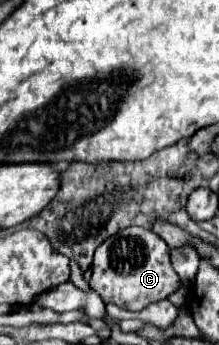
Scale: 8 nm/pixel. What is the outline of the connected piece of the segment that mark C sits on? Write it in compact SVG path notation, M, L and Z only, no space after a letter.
M124 228L110 236L94 252L90 288L102 296L104 302L114 302L126 310L142 310L152 302L164 300L180 284L178 274L170 266L168 244L148 228Z

